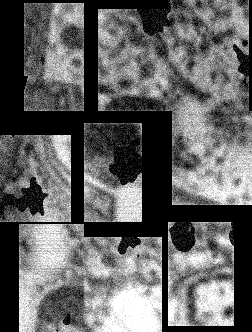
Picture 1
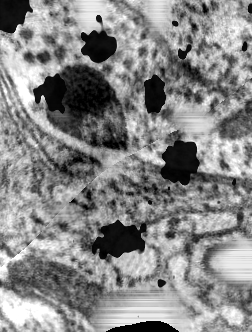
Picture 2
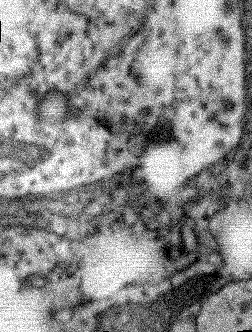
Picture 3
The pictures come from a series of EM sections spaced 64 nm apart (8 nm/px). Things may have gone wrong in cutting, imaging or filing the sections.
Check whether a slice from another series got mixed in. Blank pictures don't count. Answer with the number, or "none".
none

